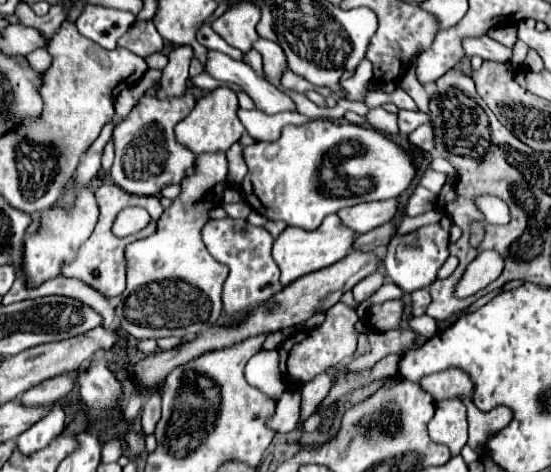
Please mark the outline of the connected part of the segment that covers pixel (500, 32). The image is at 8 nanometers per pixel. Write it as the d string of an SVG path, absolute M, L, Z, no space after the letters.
M503 25L503 27L493 27L487 31L487 35L495 41L499 41L505 47L513 47L517 41L517 27L515 25Z

